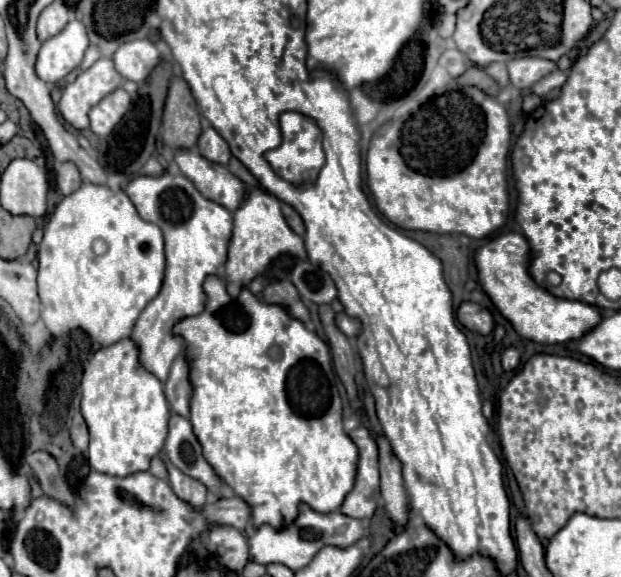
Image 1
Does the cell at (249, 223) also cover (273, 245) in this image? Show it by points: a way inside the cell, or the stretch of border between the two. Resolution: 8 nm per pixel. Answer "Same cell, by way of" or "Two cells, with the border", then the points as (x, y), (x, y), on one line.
Same cell, by way of (270, 237)

